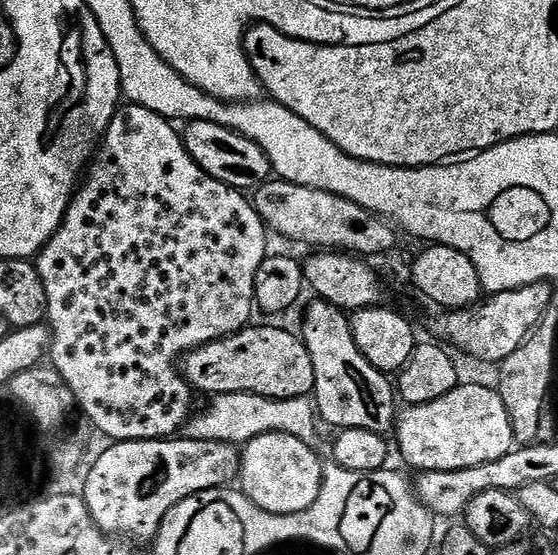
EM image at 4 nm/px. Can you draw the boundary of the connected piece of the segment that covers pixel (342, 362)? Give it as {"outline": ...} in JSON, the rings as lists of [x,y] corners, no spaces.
{"outline":[[[314,300],[302,318],[302,343],[312,356],[314,393],[312,401],[317,417],[338,430],[364,428],[368,432],[386,436],[396,426],[396,390],[391,379],[383,374],[356,348],[347,311],[330,302]]]}

